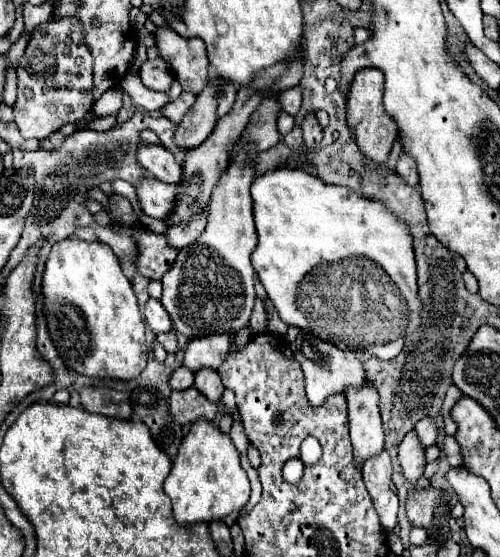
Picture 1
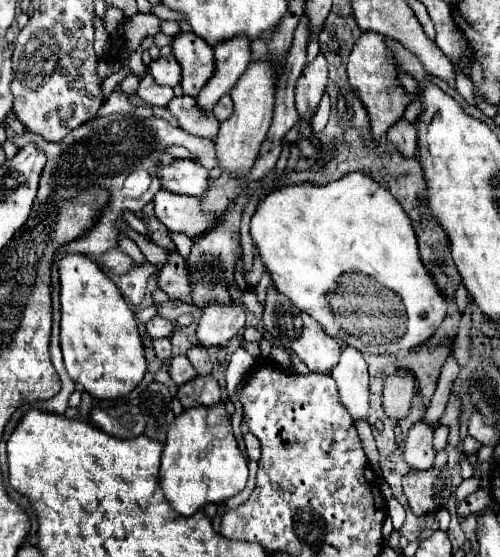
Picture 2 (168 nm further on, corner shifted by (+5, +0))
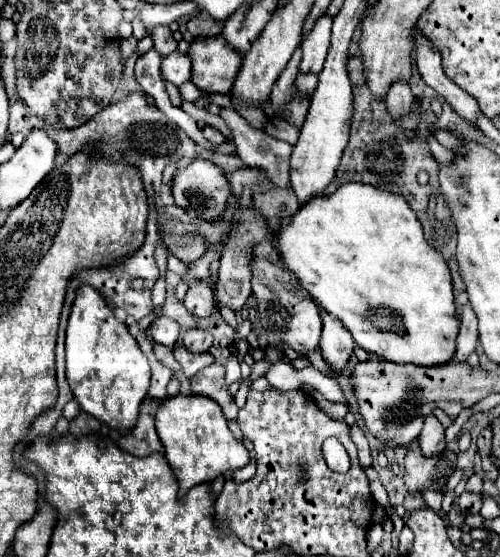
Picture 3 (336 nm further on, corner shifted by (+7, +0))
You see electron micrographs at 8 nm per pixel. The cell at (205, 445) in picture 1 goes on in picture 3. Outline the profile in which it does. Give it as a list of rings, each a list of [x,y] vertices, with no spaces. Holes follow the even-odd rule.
[[[179,392],[165,396],[155,414],[155,430],[165,448],[165,458],[177,476],[179,496],[185,496],[197,484],[213,482],[219,474],[235,472],[249,462],[249,452],[241,440],[231,434],[221,406],[203,394]]]

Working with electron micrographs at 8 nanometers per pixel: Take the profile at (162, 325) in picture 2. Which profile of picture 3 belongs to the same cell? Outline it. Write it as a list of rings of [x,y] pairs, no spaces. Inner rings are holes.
[[[159,316],[151,324],[149,332],[151,332],[151,338],[163,346],[173,346],[179,340],[179,324],[171,318],[165,318],[165,316]]]

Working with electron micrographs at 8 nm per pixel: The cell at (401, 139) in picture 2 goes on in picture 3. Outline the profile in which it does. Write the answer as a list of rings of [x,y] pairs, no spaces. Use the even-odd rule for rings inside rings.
[[[395,80],[395,82],[389,86],[389,90],[387,90],[385,102],[387,102],[387,106],[389,106],[389,112],[391,112],[395,118],[409,114],[411,102],[413,102],[413,94],[411,94],[409,84],[403,82],[403,80]]]

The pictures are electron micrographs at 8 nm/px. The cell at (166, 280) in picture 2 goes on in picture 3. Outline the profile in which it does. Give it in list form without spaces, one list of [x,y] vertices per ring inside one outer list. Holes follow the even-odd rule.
[[[197,280],[189,286],[189,292],[185,296],[185,308],[195,314],[197,318],[209,318],[211,314],[215,314],[215,298],[213,298],[213,290],[203,282]]]

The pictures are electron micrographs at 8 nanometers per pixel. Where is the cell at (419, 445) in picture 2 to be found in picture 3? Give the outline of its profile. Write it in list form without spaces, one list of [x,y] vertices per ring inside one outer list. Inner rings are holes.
[[[429,414],[425,418],[425,426],[423,426],[417,440],[421,444],[423,454],[427,454],[427,456],[439,454],[441,450],[445,450],[445,428],[443,428],[443,424],[433,414]],[[441,440],[443,440],[443,448],[441,448]]]

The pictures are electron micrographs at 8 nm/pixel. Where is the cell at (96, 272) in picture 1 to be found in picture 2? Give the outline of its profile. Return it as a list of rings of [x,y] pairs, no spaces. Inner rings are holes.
[[[63,254],[59,260],[61,350],[67,374],[95,398],[127,396],[145,376],[143,340],[135,314],[115,282],[85,254]]]

